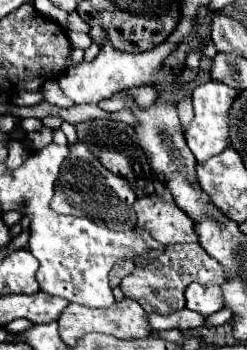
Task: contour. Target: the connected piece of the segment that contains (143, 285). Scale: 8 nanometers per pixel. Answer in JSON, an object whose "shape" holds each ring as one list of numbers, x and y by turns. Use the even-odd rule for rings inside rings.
{"shape":[[177,243,169,245,165,251,153,251,157,261,149,267,135,267,131,275,121,281,121,291,125,297,137,301,147,313,169,315,185,309,185,289,189,283,197,281,201,285,223,285,227,279,225,269,219,261,205,253,199,243]]}

